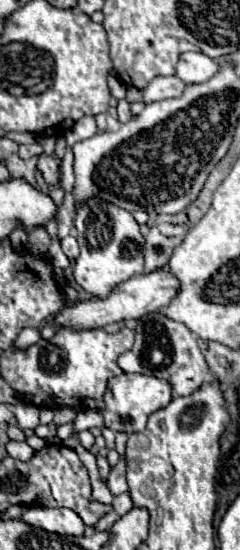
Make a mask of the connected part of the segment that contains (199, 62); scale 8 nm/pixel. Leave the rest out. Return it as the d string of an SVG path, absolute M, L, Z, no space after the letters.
M182 53L180 61L178 61L178 67L176 67L176 75L192 85L192 83L204 83L208 79L212 79L216 73L218 73L220 65L206 57L204 53Z

